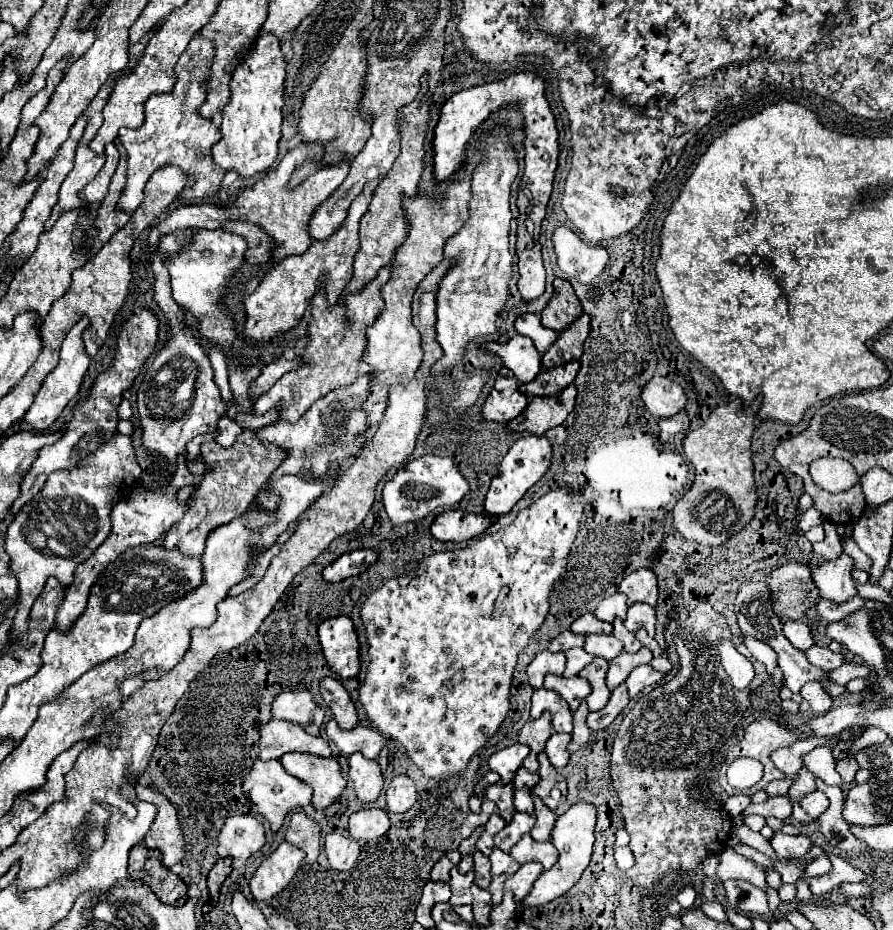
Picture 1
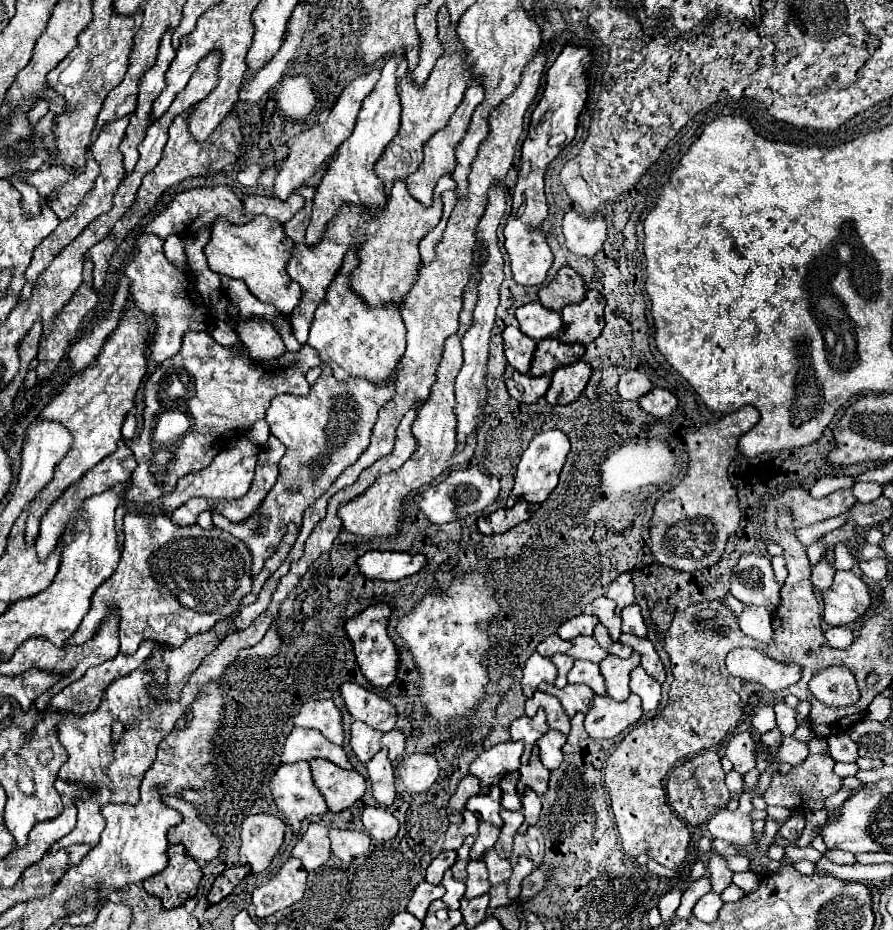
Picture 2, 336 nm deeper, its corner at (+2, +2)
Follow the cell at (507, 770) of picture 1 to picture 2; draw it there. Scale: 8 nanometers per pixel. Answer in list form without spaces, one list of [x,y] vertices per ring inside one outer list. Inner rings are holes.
[[[508,740],[492,746],[490,750],[484,750],[472,762],[470,774],[480,780],[482,792],[488,792],[490,786],[498,784],[508,772],[514,772],[520,768],[522,750],[524,750],[524,744]]]

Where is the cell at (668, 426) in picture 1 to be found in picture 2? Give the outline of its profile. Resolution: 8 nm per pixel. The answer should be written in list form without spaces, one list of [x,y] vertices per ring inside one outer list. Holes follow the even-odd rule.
[[[652,388],[638,402],[640,402],[644,412],[648,412],[656,418],[668,418],[674,412],[674,408],[678,406],[676,396],[670,390],[664,390],[664,388]]]

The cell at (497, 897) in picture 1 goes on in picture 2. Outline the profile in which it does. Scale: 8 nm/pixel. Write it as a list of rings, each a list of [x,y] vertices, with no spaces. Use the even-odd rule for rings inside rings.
[[[502,882],[498,886],[492,886],[488,894],[490,894],[490,908],[498,908],[498,906],[508,906],[510,904],[510,898],[506,896],[506,882]]]

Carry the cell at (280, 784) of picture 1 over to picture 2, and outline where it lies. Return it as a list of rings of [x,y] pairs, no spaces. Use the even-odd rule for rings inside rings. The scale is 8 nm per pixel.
[[[308,762],[282,764],[276,770],[270,788],[278,810],[292,824],[294,832],[302,828],[302,820],[328,812],[328,804],[312,780]]]

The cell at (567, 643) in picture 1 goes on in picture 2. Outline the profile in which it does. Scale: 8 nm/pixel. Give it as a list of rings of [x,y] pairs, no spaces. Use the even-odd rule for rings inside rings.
[[[554,634],[552,638],[546,638],[546,640],[542,640],[540,644],[538,644],[538,648],[536,648],[536,652],[538,654],[542,654],[542,656],[554,656],[554,654],[558,654],[558,652],[566,652],[566,650],[570,650],[572,648],[572,642],[564,642],[564,640],[560,640],[560,636],[558,634]]]

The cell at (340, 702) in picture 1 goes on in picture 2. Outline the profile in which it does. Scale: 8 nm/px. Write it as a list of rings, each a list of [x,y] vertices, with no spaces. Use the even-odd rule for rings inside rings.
[[[346,682],[342,686],[342,698],[354,720],[362,720],[380,732],[390,732],[396,726],[396,708],[360,684]]]

